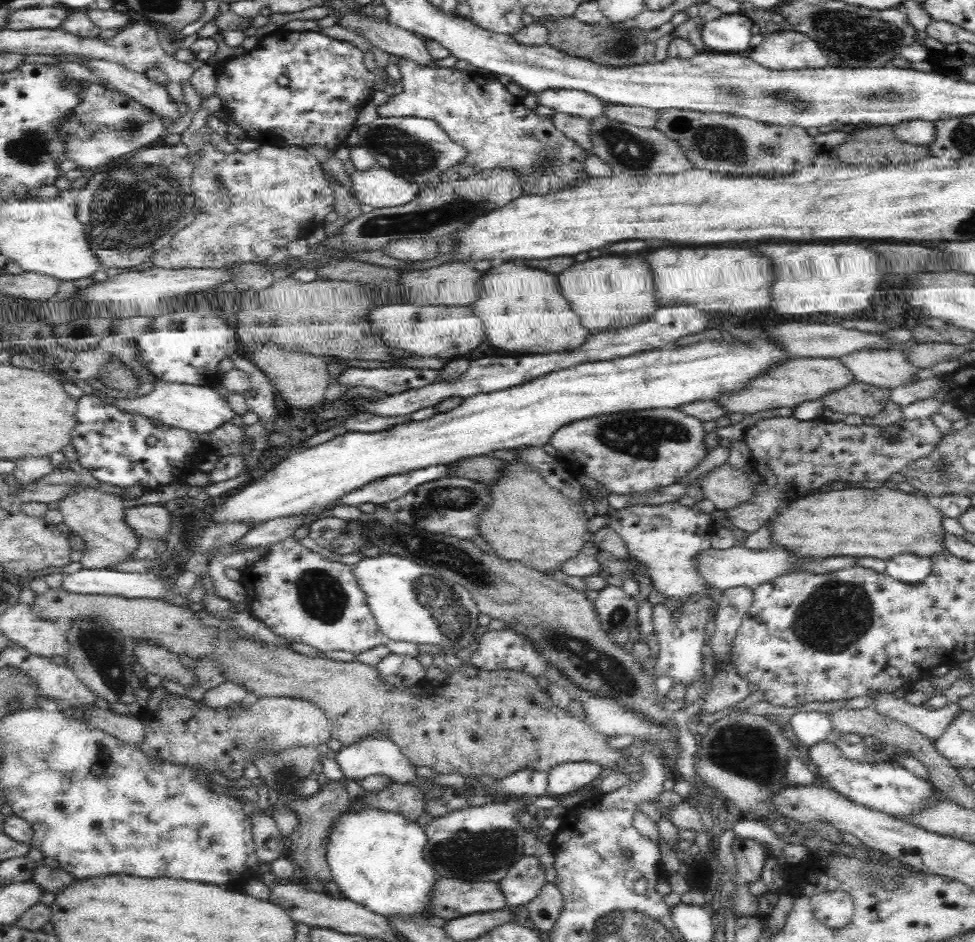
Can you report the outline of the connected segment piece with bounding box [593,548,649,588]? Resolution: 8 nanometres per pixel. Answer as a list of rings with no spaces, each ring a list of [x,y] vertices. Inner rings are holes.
[[[598,548],[593,557],[599,562],[600,572],[598,575],[604,579],[605,586],[615,586],[622,588],[626,580],[635,580],[642,574],[648,576],[648,567],[640,563],[638,559],[628,553],[628,557],[621,560],[614,557],[610,552],[602,551]]]

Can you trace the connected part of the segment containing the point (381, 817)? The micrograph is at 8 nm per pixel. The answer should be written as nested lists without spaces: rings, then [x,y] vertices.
[[[348,806],[340,811],[329,826],[326,859],[331,880],[340,889],[341,898],[346,898],[372,913],[382,916],[391,914],[422,915],[430,917],[430,894],[434,890],[436,874],[430,863],[423,858],[423,848],[427,842],[426,831],[416,821],[410,821],[401,814],[386,809],[364,808],[348,812]]]

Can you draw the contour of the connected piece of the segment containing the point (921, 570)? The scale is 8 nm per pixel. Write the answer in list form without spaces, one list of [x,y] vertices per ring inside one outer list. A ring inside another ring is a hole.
[[[900,554],[888,560],[886,573],[898,582],[914,584],[922,582],[930,574],[931,566],[931,557]]]

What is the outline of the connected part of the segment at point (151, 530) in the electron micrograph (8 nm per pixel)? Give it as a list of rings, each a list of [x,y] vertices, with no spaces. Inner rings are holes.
[[[145,504],[126,509],[124,521],[142,539],[168,540],[169,515],[162,504]]]

